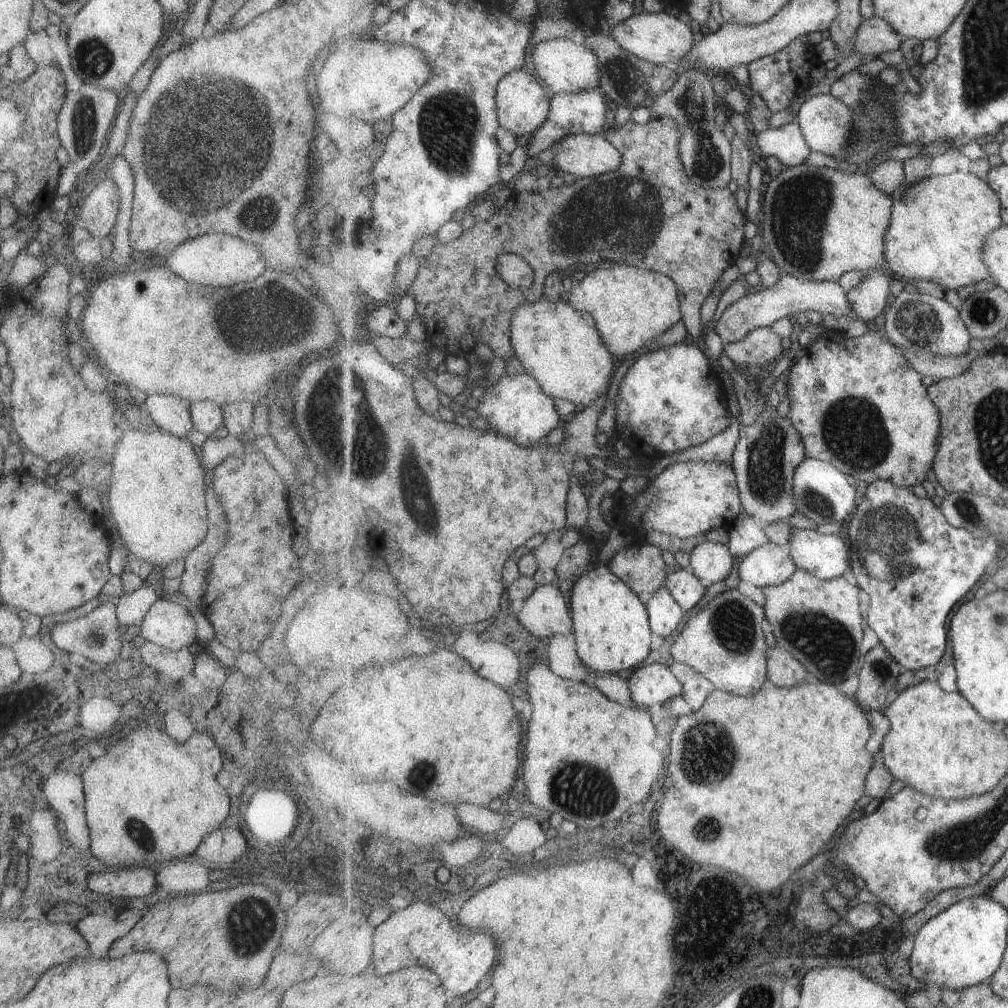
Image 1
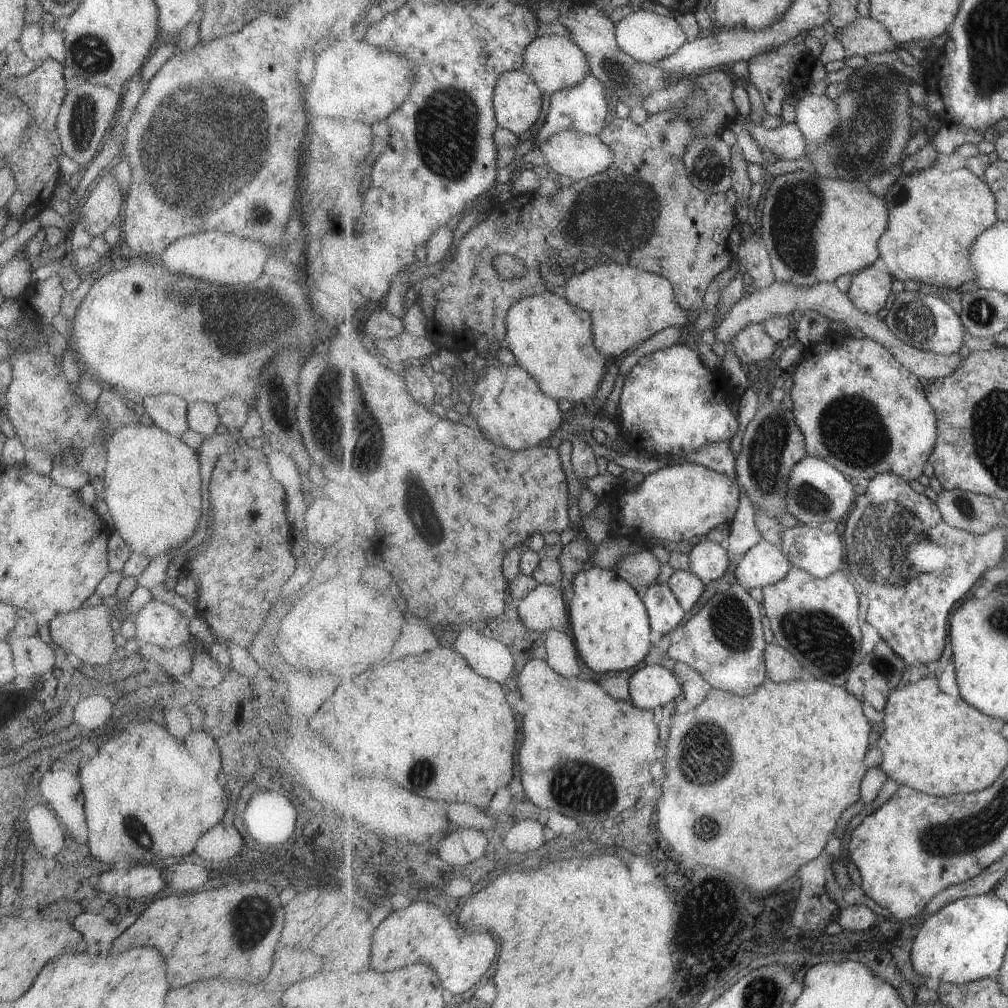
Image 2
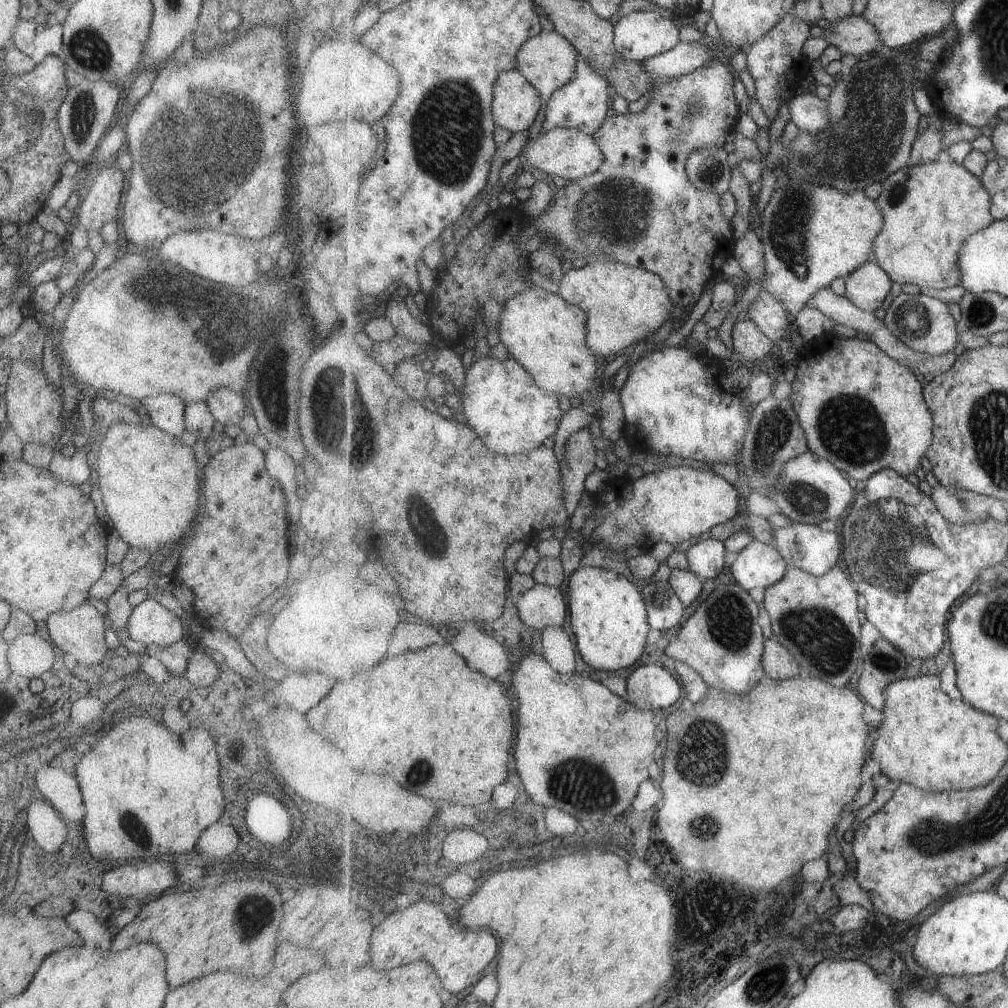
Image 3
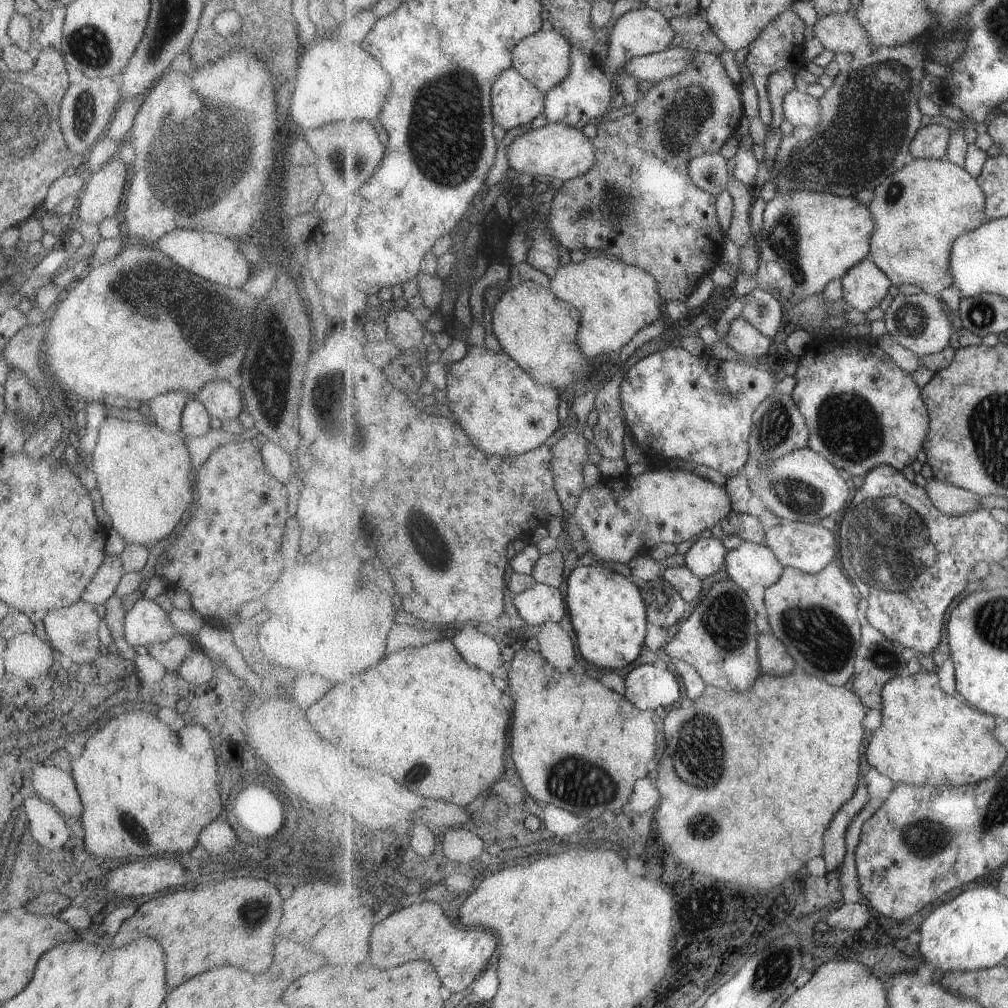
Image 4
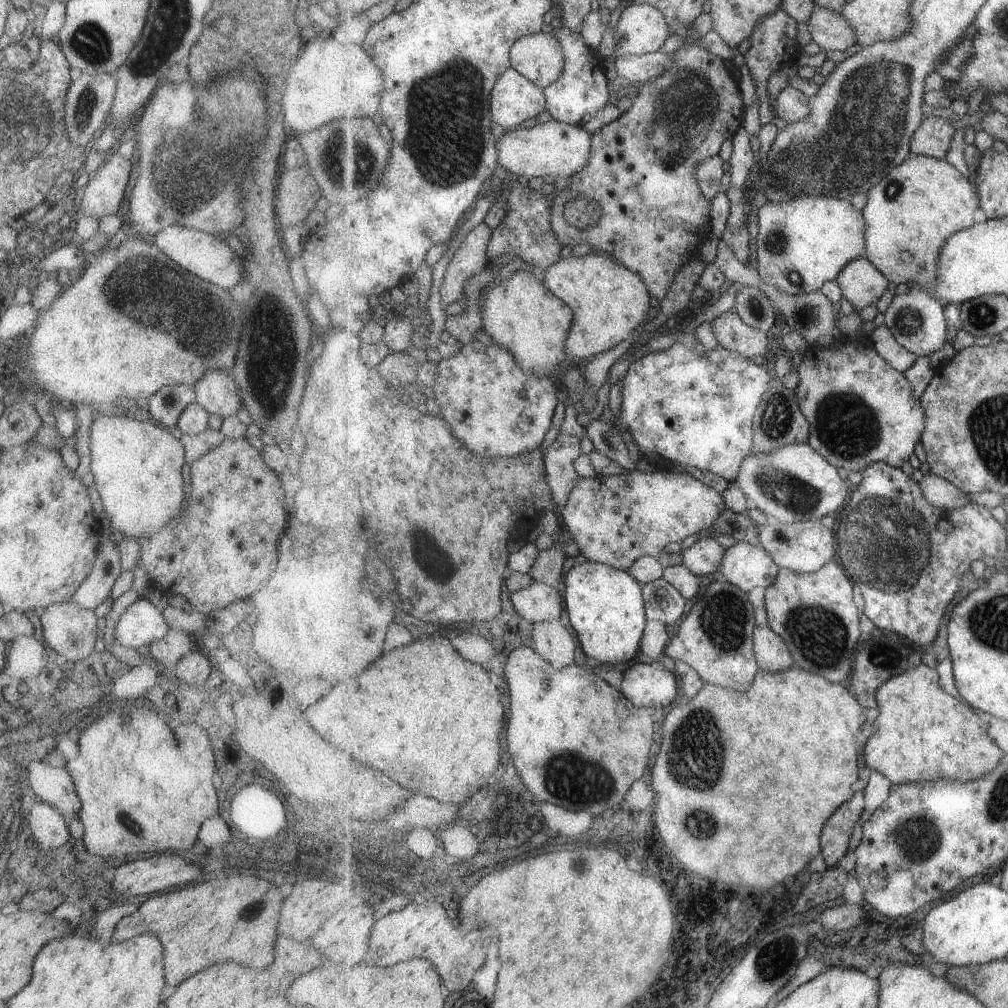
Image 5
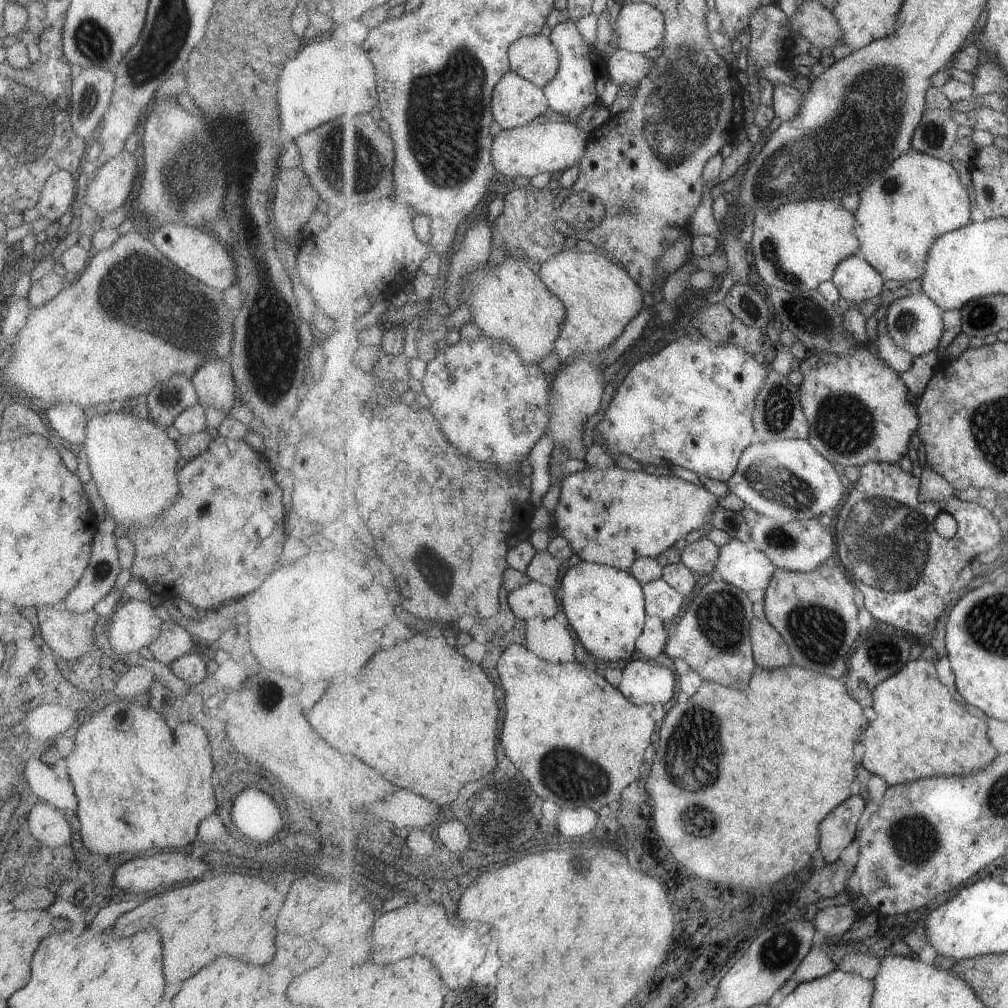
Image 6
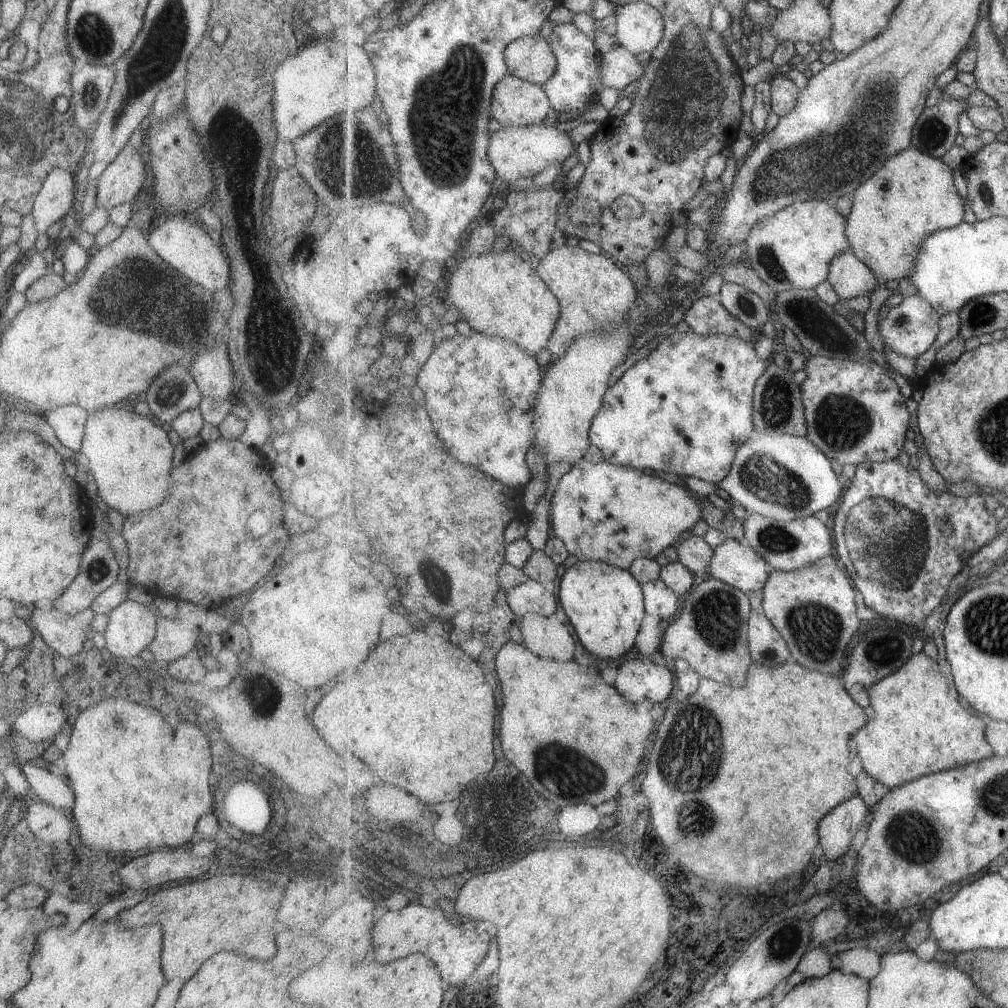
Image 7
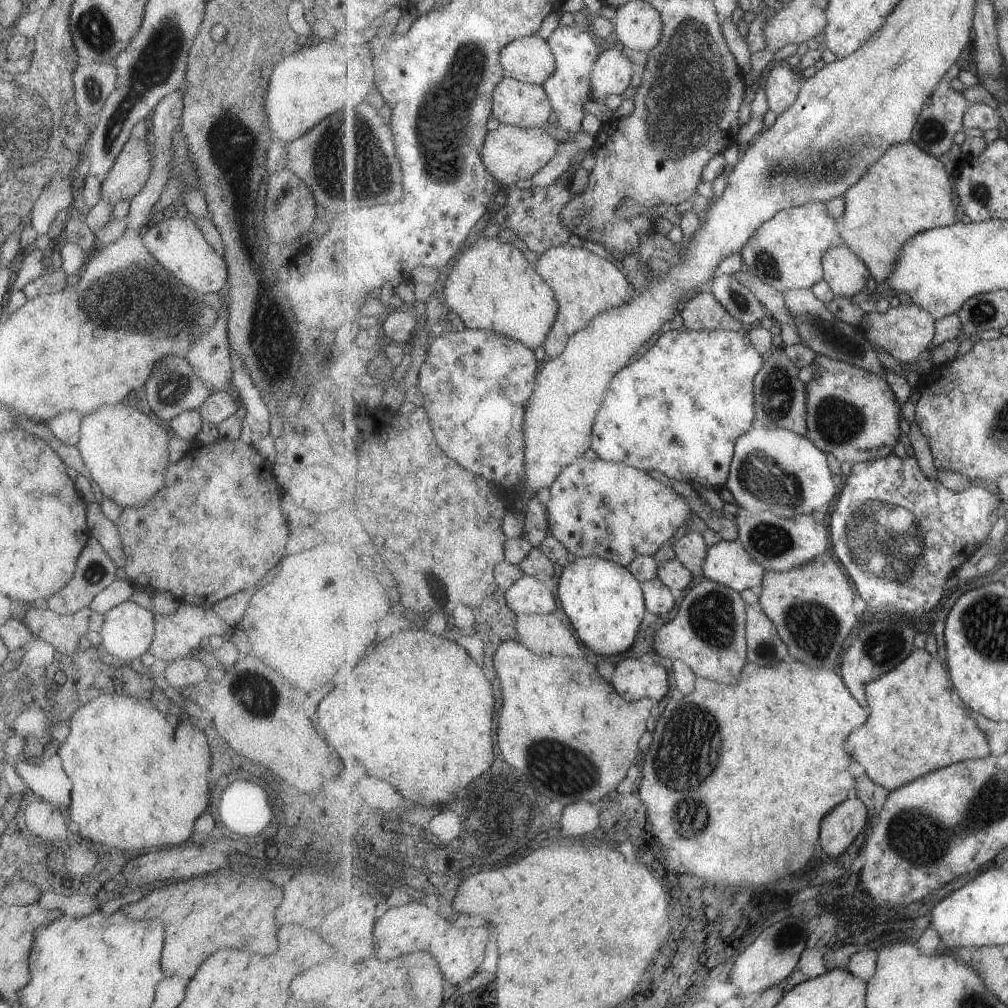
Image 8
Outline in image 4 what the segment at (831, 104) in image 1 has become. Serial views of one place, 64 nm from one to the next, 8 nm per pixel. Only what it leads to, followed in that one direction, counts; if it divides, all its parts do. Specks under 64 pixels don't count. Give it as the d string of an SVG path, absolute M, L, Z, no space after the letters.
M796 87L784 96L786 126L817 126L821 120L819 100Z

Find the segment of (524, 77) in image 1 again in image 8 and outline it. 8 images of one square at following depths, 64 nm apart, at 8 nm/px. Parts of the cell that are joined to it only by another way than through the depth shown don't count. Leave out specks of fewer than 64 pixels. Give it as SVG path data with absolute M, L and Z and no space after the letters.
M505 77L494 90L493 115L502 124L544 128L553 110L543 85Z

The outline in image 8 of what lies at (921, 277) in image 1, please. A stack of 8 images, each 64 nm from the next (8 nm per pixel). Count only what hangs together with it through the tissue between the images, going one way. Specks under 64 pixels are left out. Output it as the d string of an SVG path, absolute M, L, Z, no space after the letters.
M912 140L907 144L891 146L891 150L887 150L887 154L883 154L883 158L879 158L879 162L875 162L875 166L871 166L871 170L867 170L867 174L845 194L847 208L841 221L842 238L866 262L871 274L881 282L877 284L883 284L887 278L891 278L891 274L895 274L899 254L903 252L903 246L915 238L915 234L935 227L953 226L959 222L955 215L958 205L955 194L952 175L947 172L942 160Z

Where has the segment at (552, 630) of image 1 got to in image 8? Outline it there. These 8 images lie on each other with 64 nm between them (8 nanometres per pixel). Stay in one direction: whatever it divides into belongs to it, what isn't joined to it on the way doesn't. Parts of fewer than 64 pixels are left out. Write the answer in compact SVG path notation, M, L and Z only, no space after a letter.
M529 575L506 590L506 600L517 614L551 614L557 608L551 585Z

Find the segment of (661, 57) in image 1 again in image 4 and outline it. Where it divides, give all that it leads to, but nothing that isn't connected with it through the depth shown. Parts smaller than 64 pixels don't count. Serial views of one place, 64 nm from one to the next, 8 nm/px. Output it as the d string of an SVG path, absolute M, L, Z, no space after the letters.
M646 6L626 12L617 20L612 30L609 56L603 59L603 70L610 78L614 78L629 60L667 50L676 33L666 15L653 7Z

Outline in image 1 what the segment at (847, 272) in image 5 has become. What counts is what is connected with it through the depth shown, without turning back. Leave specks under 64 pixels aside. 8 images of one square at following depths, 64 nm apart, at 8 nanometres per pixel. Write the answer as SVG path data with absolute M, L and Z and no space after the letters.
M873 269L863 281L848 293L857 318L873 321L881 312L889 309L892 275L885 270Z

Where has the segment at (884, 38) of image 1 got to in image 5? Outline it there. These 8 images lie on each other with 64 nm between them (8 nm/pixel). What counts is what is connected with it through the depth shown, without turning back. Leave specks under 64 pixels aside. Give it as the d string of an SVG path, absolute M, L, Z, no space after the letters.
M814 5L814 11L811 18L807 23L808 30L810 31L812 40L821 48L821 50L847 50L851 45L857 45L857 34L855 30L851 28L851 24L845 20L840 12L833 12L827 10L827 8L821 8L821 6Z

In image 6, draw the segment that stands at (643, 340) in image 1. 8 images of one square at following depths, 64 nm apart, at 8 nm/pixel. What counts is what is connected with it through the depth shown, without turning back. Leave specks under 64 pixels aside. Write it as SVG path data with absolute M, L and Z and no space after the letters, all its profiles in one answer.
M573 247L559 252L541 265L539 275L567 308L567 320L559 340L555 342L554 352L563 362L575 354L601 353L610 348L625 326L646 308L642 287L634 276L598 250L583 252Z

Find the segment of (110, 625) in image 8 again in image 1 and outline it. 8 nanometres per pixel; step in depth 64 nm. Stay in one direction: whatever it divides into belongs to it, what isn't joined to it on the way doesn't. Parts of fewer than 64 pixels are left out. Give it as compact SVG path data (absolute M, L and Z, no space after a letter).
M160 598L149 606L139 634L145 641L169 650L192 649L197 642L193 617L183 606Z

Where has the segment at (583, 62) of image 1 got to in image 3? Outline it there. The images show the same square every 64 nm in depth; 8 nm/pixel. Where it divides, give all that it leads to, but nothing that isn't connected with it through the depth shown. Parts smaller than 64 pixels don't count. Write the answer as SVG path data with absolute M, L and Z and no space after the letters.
M555 29L552 31L543 30L537 36L528 38L519 50L517 69L521 74L534 83L541 92L542 97L549 101L551 95L562 86L567 86L569 82L575 80L579 66L579 50L575 50L575 45L571 44L563 34L559 34Z

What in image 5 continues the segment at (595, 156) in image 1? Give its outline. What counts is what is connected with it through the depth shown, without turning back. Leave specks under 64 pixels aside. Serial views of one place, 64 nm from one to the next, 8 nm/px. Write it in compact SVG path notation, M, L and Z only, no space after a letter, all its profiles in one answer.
M551 118L546 123L536 124L532 128L509 130L502 139L498 140L499 165L509 170L513 177L556 176L557 179L571 178L581 172L591 160L592 134L581 126L559 122Z

